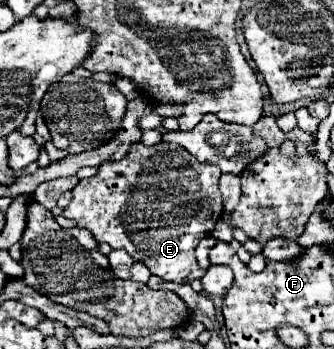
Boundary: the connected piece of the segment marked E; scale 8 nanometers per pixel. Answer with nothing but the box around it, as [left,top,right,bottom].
[64,142,222,282]

